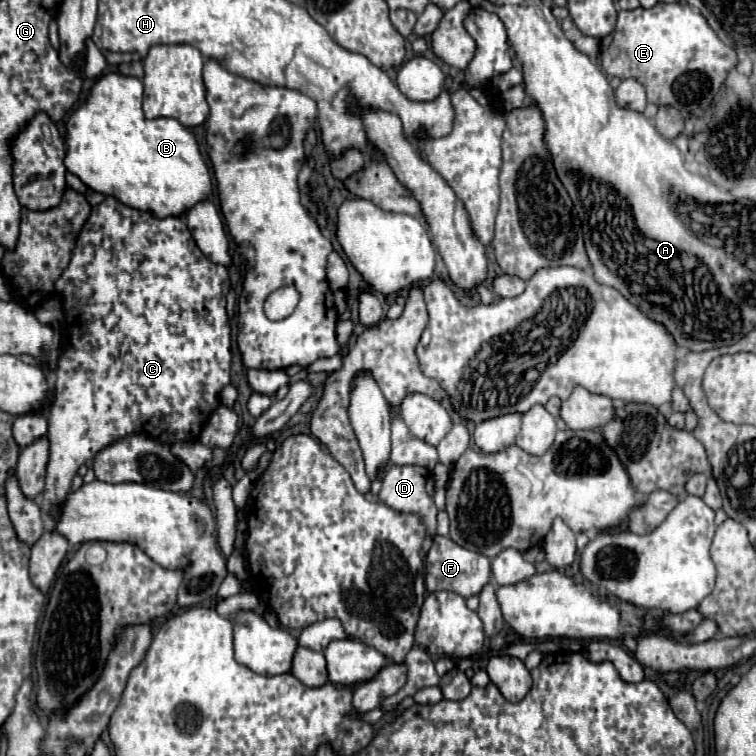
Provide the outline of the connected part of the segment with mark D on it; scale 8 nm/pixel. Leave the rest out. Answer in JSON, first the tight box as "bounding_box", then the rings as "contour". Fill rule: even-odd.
{"bounding_box":[377,465,437,537],"contour":[[[391,465],[383,477],[383,487],[377,495],[381,503],[395,511],[415,513],[433,537],[437,529],[437,507],[433,503],[435,481],[429,469],[417,465]]]}

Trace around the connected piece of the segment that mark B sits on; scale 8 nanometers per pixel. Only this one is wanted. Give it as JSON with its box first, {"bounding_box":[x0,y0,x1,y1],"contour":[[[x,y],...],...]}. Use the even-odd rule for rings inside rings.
{"bounding_box":[65,73,211,217],"contour":[[[107,73],[95,81],[85,103],[73,111],[67,121],[67,153],[65,167],[77,175],[89,189],[103,195],[113,195],[125,205],[139,211],[149,211],[155,217],[183,215],[195,203],[211,195],[209,169],[199,153],[195,137],[175,119],[145,119],[143,109],[143,83],[137,77],[125,77],[121,73]]]}

